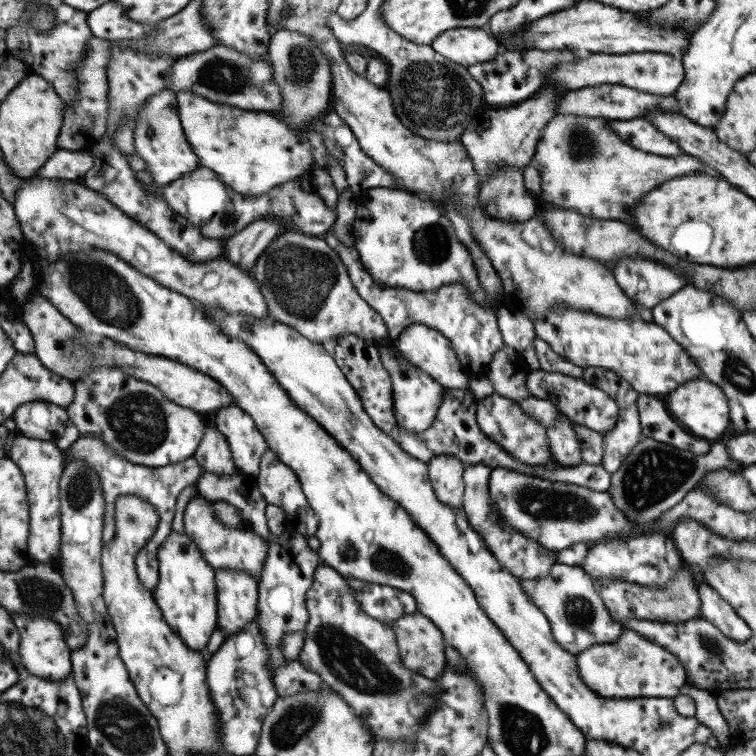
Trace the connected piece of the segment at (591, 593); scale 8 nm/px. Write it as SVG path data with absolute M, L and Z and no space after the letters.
M554 564L545 577L521 579L521 588L528 599L548 620L553 640L569 654L577 654L594 644L613 642L620 634L621 623L604 607L594 582L581 567Z

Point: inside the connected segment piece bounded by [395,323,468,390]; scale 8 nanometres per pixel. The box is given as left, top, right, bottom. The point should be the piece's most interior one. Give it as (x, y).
(425, 349)

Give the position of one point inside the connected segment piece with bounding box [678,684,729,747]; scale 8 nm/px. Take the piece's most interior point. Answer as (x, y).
(706, 711)

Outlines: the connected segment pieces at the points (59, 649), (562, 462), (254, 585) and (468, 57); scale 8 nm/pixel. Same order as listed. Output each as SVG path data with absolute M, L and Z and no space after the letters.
M13 613L12 621L19 635L19 656L21 664L29 675L57 682L71 673L70 648L65 642L64 632L53 619L43 615Z
M556 411L556 420L546 430L550 456L561 467L572 467L582 462L579 443L575 439L575 431L570 422L571 420L568 420L564 414Z
M214 570L216 588L216 628L220 628L225 637L245 628L256 618L258 597L258 581L241 571Z
M457 27L439 33L430 47L447 60L467 67L491 60L502 47L486 27Z

